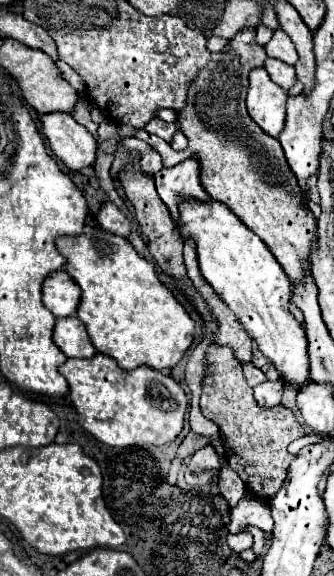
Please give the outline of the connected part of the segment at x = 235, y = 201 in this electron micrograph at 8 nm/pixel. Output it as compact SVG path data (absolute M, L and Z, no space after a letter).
M246 28L238 32L230 44L222 50L212 54L210 64L206 64L200 70L200 76L192 82L192 88L188 90L188 104L178 112L178 126L188 138L188 148L182 152L172 152L172 156L162 156L164 166L178 164L180 160L186 160L188 156L196 156L202 164L202 182L206 192L212 200L224 202L232 212L254 232L262 238L262 242L270 248L270 252L280 262L282 270L290 278L292 284L300 284L306 280L304 268L310 268L310 256L314 252L314 246L318 244L316 228L318 218L308 208L308 200L304 192L300 192L300 184L290 170L284 150L278 142L278 138L268 136L248 114L246 110L246 92L248 92L248 72L256 66L264 66L266 52L262 46L254 40L256 28Z

